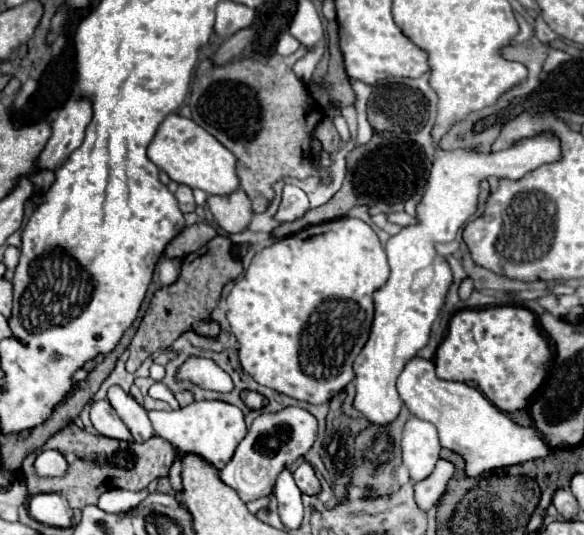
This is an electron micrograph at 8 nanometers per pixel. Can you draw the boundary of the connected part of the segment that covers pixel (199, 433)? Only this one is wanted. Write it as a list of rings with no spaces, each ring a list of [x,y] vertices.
[[[194,401],[178,411],[148,411],[148,417],[154,425],[154,431],[158,437],[172,443],[176,449],[176,459],[170,465],[170,485],[176,493],[182,493],[182,461],[186,455],[198,455],[206,463],[210,463],[214,469],[222,469],[234,455],[238,443],[246,435],[246,423],[244,413],[224,401]]]

